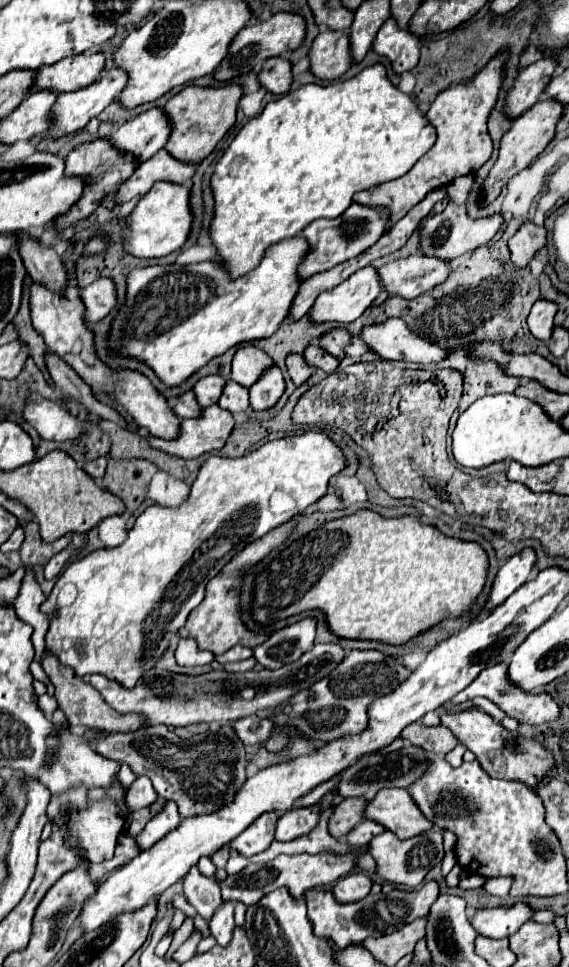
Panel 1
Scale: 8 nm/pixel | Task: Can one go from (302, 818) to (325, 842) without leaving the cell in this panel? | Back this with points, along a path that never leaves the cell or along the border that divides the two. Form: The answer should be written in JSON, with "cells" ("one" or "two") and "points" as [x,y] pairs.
{"cells":"two","points":[[274,840],[293,842],[297,837],[310,833],[319,822],[320,815],[326,806]]}

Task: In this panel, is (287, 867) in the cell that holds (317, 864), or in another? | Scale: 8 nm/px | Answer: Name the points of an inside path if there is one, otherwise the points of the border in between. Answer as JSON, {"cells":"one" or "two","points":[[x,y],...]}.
{"cells":"one","points":[[296,865]]}

